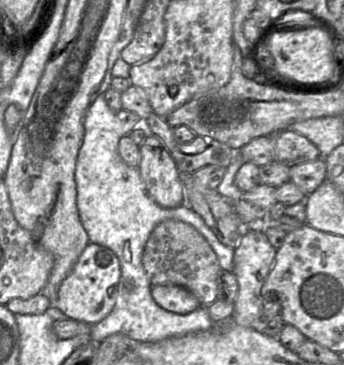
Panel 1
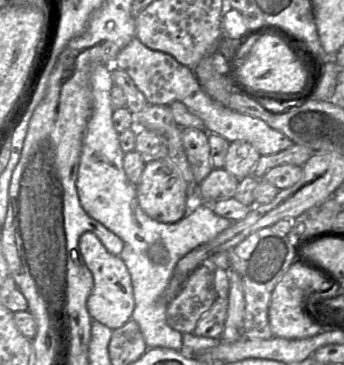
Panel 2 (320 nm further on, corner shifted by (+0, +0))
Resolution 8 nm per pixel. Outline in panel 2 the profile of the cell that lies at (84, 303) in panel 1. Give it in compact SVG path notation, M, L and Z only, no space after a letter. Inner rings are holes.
M85 232L79 241L81 256L93 276L93 289L87 300L87 309L92 317L112 330L116 330L131 320L135 307L130 273L124 261L111 254L100 239L92 232Z

